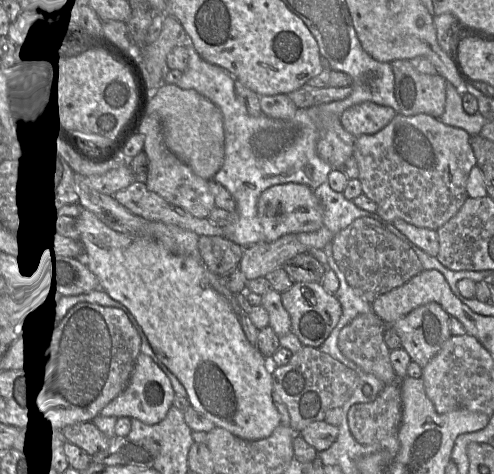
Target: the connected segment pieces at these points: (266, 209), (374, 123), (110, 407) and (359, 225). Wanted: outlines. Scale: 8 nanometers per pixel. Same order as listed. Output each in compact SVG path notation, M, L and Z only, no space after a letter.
M285 183L263 191L257 201L257 213L265 242L274 242L286 234L313 232L323 227L323 208L309 186Z
M365 101L347 108L340 116L343 128L358 137L375 134L384 128L397 114L389 107Z
M140 353L127 387L119 396L105 406L99 415L103 417L135 418L145 424L155 425L165 418L173 404L174 397L175 392L165 373L150 357Z
M360 217L334 235L333 258L346 282L361 298L372 303L380 295L397 288L424 270L416 252L382 223Z

